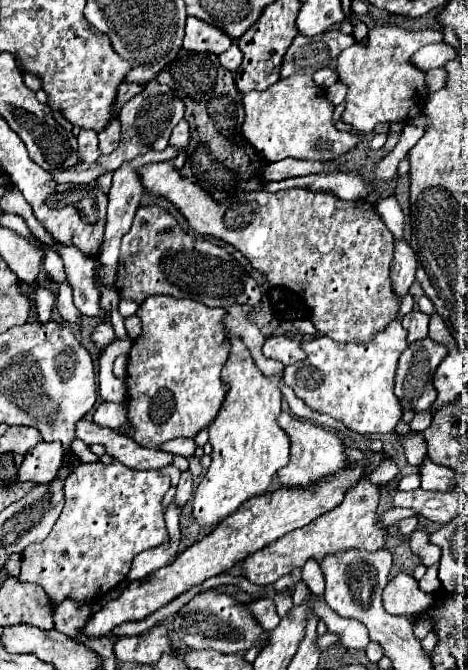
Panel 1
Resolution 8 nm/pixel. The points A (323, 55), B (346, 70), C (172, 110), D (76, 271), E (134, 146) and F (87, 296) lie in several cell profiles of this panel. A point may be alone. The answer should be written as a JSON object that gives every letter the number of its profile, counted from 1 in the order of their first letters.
{"A":1,"B":2,"C":3,"D":4,"E":3,"F":4}

